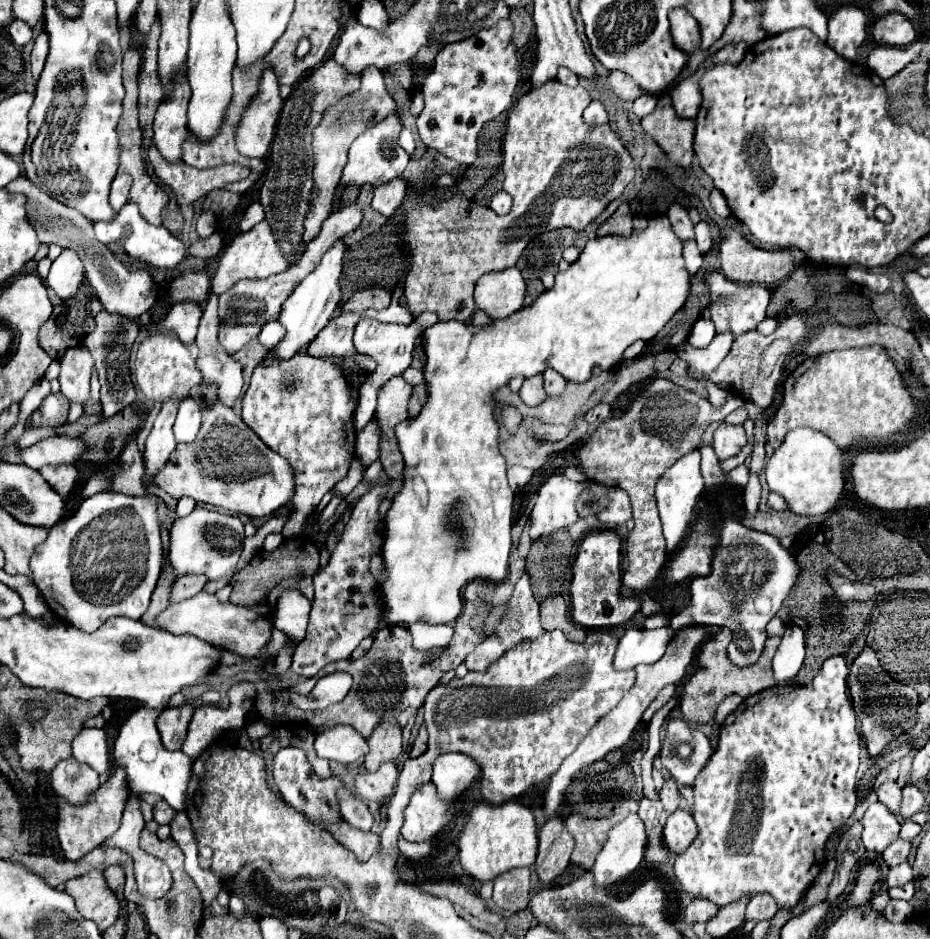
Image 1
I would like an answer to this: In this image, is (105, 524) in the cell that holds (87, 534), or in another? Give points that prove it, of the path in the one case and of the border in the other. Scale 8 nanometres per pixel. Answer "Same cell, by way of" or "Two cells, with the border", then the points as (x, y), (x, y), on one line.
Same cell, by way of (95, 525)

